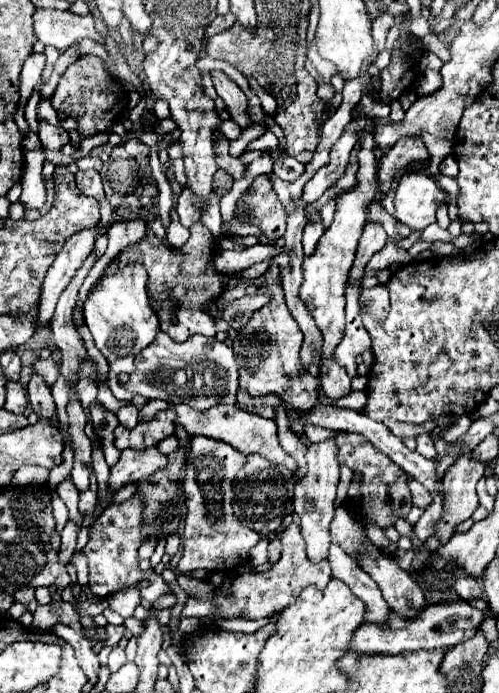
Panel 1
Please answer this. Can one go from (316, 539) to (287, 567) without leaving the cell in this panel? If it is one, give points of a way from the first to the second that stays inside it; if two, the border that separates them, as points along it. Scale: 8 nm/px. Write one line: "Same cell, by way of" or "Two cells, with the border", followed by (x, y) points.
Two cells, with the border (300, 527), (301, 535), (303, 536), (303, 539), (306, 543), (308, 558), (314, 562), (328, 560)

